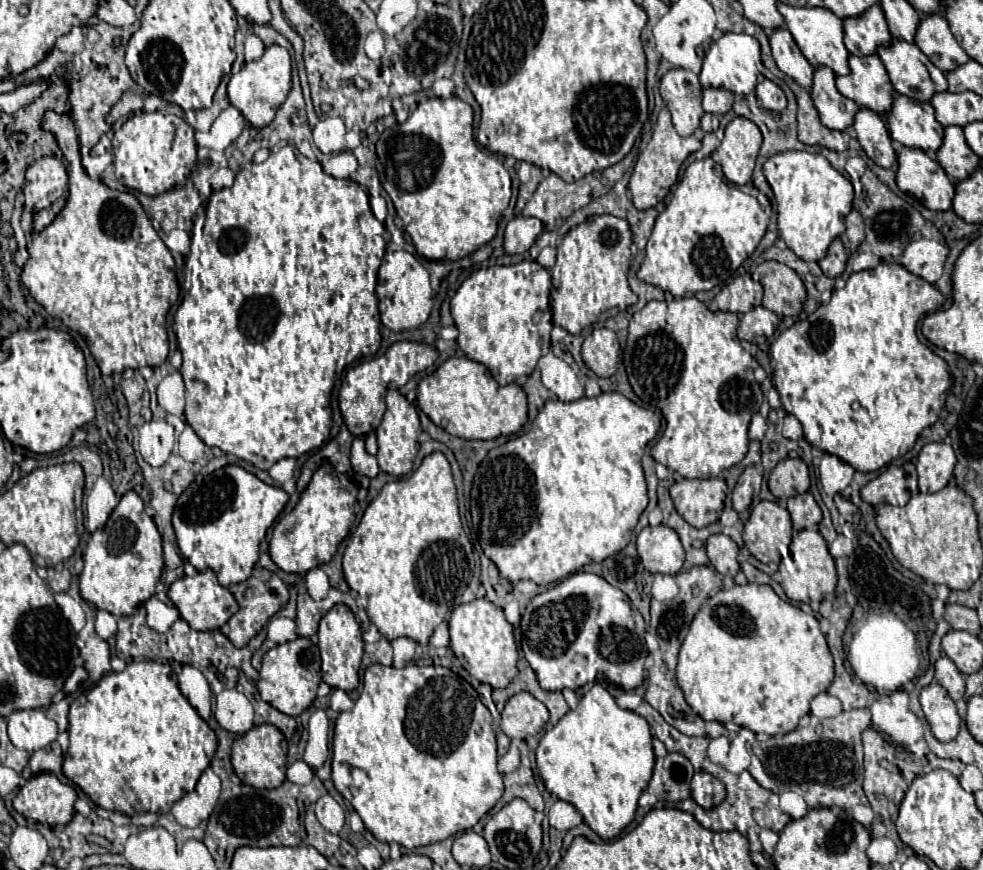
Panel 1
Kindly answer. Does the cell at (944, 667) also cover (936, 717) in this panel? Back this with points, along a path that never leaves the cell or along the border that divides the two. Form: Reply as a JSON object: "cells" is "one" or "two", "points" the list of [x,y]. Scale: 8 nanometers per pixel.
{"cells":"two","points":[[934,680],[937,680],[943,687],[945,687],[945,689],[947,689],[953,701],[959,703]]}

